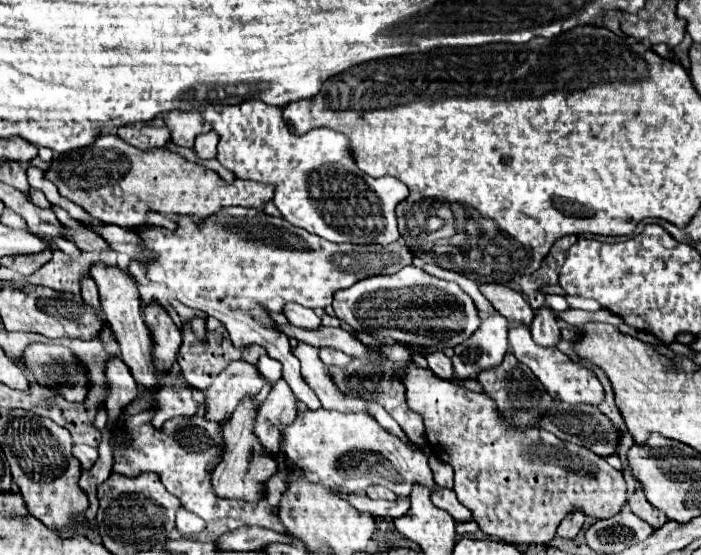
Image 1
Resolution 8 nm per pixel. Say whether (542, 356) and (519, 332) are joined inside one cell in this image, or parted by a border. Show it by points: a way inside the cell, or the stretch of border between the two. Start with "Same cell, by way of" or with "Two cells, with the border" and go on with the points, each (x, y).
Same cell, by way of (528, 346)

